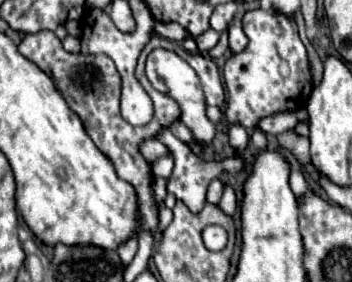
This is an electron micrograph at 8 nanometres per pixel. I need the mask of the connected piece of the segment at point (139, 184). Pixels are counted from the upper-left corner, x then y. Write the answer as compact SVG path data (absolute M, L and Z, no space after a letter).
M42 30L42 32L36 32L36 34L26 34L22 44L18 46L18 50L24 58L34 62L42 72L46 72L52 78L56 90L64 96L68 106L80 116L88 136L114 162L118 176L122 180L130 182L136 188L136 194L138 194L138 200L140 200L142 226L146 226L148 232L152 233L154 238L153 252L156 252L162 239L162 233L157 230L159 206L154 200L154 190L152 190L152 170L150 170L150 164L140 154L140 144L142 144L142 140L156 138L158 130L170 126L172 122L176 122L180 118L178 104L170 96L154 90L154 86L144 86L144 90L150 94L150 98L154 102L154 120L150 124L142 126L142 128L130 126L120 116L122 80L120 80L120 74L118 74L114 62L106 54L90 54L90 56L70 54L62 48L60 38L50 30Z

